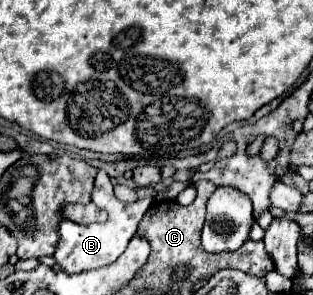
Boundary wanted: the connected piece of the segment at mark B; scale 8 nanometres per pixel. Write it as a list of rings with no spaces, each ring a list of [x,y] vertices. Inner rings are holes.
[[[100,171],[96,177],[91,199],[97,207],[107,211],[108,218],[106,223],[96,223],[96,225],[76,225],[70,221],[60,223],[60,243],[58,243],[58,251],[54,253],[54,259],[66,273],[82,273],[82,271],[100,269],[100,267],[114,263],[114,259],[118,259],[128,247],[130,239],[134,237],[138,229],[138,223],[142,221],[144,213],[154,203],[152,197],[146,197],[146,199],[132,203],[132,211],[130,211],[130,203],[122,203],[115,196],[110,177],[104,171]]]

